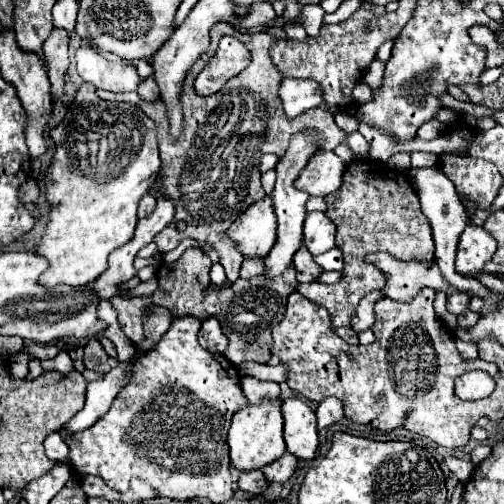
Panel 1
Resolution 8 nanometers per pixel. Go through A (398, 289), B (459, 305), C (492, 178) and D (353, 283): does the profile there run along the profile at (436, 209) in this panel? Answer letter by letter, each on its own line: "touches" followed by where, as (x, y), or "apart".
A: touches (443, 275)
B: touches (463, 292)
C: touches (455, 190)
D: touches (423, 214)

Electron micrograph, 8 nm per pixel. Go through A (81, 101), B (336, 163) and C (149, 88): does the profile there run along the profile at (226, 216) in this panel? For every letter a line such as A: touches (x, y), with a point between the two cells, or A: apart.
A: touches (157, 137)
B: touches (326, 149)
C: touches (151, 101)

